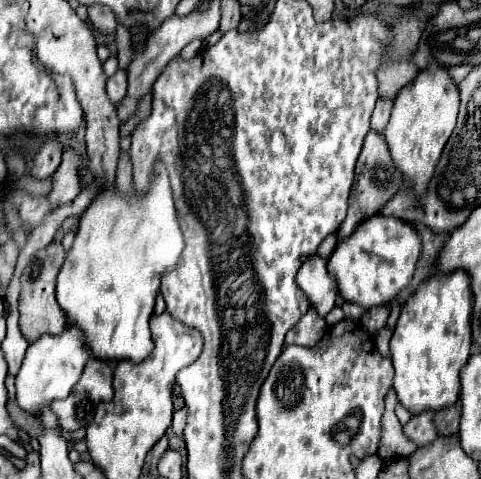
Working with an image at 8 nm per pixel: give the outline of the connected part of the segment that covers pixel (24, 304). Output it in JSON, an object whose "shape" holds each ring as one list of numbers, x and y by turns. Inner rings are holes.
{"shape":[[52,242,46,248,38,250,32,262,24,268,20,284,22,284,22,294,20,294,20,330,26,336,28,342,34,342,40,334,46,334,46,326,66,326,66,316,64,310,58,306,54,298,54,288,56,288,56,276,62,268,64,262,64,250,62,244]]}

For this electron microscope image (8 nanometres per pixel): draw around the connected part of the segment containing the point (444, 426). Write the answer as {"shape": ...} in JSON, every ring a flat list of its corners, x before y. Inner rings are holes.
{"shape":[[460,402,438,410,434,416,436,416,436,428,440,430,440,436,458,434,458,424,460,424,460,416,462,416]]}

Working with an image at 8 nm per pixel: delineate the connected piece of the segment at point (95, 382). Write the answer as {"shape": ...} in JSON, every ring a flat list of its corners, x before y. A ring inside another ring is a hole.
{"shape":[[94,360,84,368,72,394,64,400,52,402,52,410,58,416,62,430,74,432,86,428,94,418,96,406,102,400,110,402,112,394,112,364]]}

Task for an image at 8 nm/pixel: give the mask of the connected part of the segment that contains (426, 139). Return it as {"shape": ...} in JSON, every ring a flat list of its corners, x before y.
{"shape":[[436,60,428,62,428,66,420,70,418,76,408,82,394,98,390,122,384,130,384,136,396,168,412,180,412,188,416,190,416,194,424,194,428,178,432,178,432,170,436,168,436,162,442,154,442,148,446,146,456,126,458,102,460,98,456,82,450,78,444,66,436,64]]}

